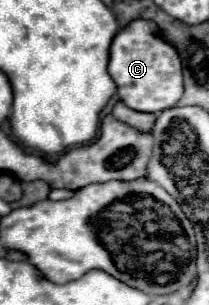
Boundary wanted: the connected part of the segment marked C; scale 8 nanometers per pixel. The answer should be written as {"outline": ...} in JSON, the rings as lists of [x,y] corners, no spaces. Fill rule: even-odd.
{"outline":[[[134,20],[116,34],[110,46],[108,72],[118,86],[118,98],[138,112],[162,112],[182,98],[182,64],[178,52],[156,36],[158,28],[148,20]]]}

